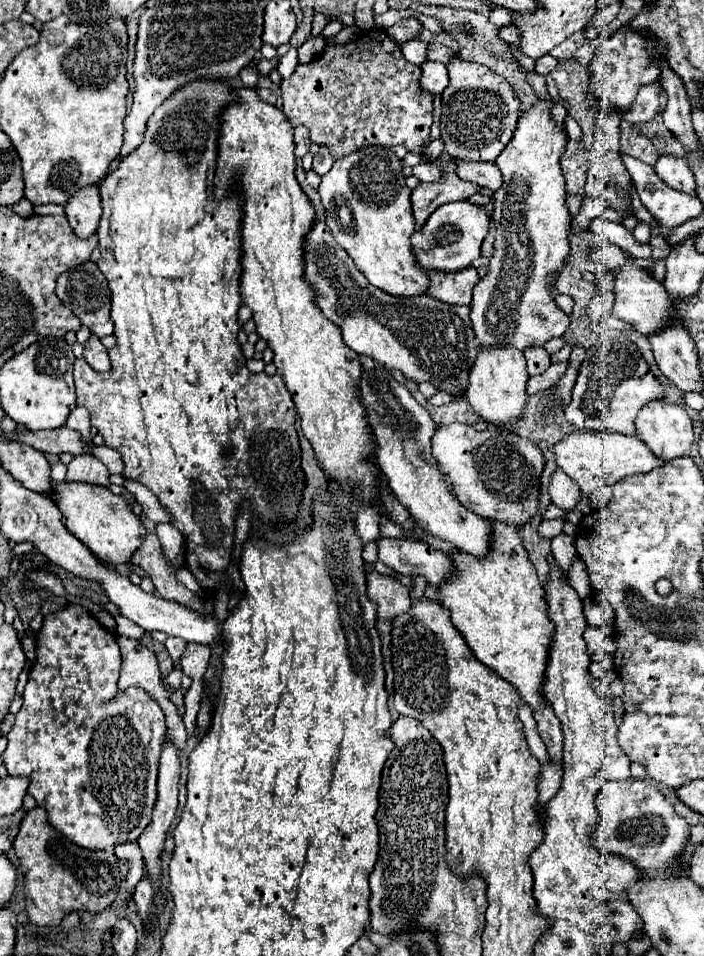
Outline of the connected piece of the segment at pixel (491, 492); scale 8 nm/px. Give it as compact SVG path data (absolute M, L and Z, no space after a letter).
M464 423L442 425L432 437L434 459L438 459L438 469L454 497L472 513L516 525L518 529L538 513L540 505L540 475L546 459L536 447L510 429L502 429L502 433L490 427L476 431Z

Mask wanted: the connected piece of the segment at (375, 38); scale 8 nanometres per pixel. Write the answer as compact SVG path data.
M372 29L358 35L352 43L338 45L328 43L324 51L314 57L310 63L298 65L296 71L280 83L282 111L290 119L292 127L304 125L310 129L312 143L320 147L334 149L340 145L340 151L330 153L332 159L346 157L362 147L382 145L396 147L404 145L410 153L422 153L430 143L430 125L432 125L432 97L420 87L420 65L412 65L404 59L400 45L390 41L382 29Z

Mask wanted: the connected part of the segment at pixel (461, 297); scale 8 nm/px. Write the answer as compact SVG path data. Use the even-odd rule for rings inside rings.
M474 267L462 269L458 273L430 273L430 289L428 295L450 303L450 305L470 305L472 301L472 289L480 281Z

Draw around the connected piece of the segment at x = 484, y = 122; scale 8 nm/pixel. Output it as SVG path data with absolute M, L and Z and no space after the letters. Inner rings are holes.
M454 57L448 63L450 85L442 93L442 139L446 153L460 161L496 161L500 151L510 143L516 121L520 99L514 87L500 75L494 75L486 65L462 61Z

